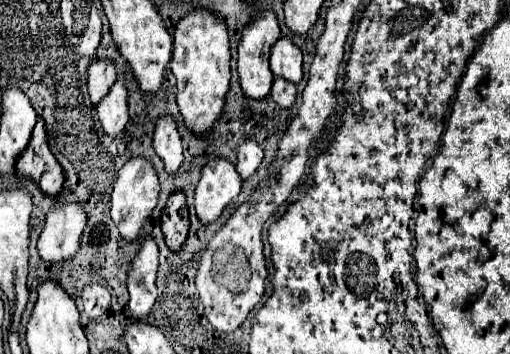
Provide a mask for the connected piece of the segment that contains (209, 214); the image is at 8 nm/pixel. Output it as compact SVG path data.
M224 157L210 159L202 167L200 181L196 185L194 205L202 223L212 223L220 217L222 209L240 193L242 179L234 167Z

